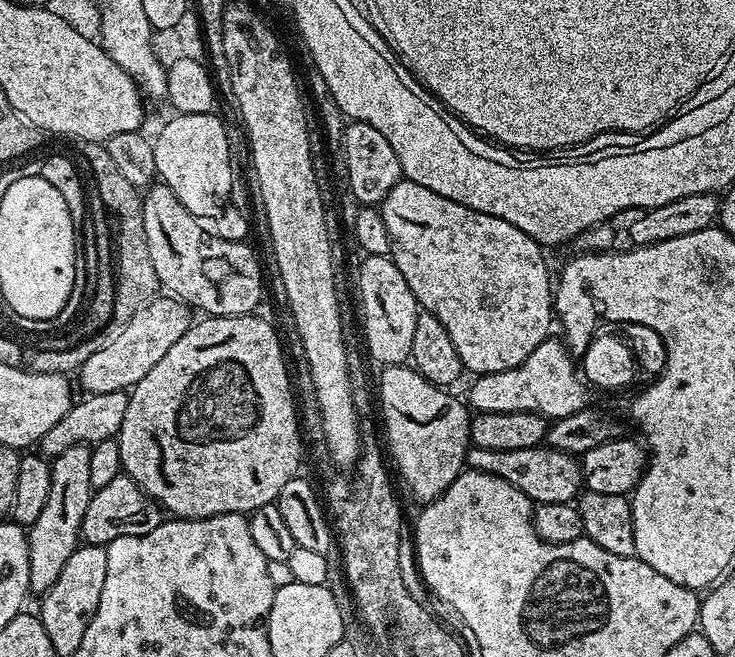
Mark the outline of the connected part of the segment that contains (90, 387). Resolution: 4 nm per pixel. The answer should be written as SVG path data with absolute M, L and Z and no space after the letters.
M168 294L157 295L143 304L138 314L126 322L122 334L118 334L110 346L98 350L98 354L90 354L90 358L86 358L86 362L78 369L80 384L85 388L83 391L88 394L106 394L135 388L138 381L146 378L146 374L154 370L158 362L162 362L166 350L170 350L170 346L174 346L174 342L186 334L190 327L188 312L189 305Z

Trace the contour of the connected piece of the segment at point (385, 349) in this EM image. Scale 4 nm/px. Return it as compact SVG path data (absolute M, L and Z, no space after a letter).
M388 256L363 257L360 264L360 308L364 311L363 343L366 352L380 363L380 366L404 364L411 354L411 342L414 339L418 305L406 278L398 266Z

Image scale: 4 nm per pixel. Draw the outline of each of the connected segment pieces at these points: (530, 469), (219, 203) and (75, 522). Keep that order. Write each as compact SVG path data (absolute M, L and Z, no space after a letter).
M547 446L522 450L482 450L469 447L466 464L471 471L494 474L510 482L510 486L518 486L518 490L522 490L522 494L529 496L536 504L575 501L582 488L579 463L568 453Z
M185 112L173 115L173 120L164 124L164 129L156 136L156 141L151 145L154 150L154 166L156 175L163 184L190 210L190 214L211 222L224 212L228 204L228 195L232 192L232 148L228 145L228 132L224 129L222 121L212 112L202 114L186 114Z
M86 444L70 446L70 450L62 450L52 461L50 470L50 495L46 497L46 506L42 506L42 514L27 529L28 557L30 558L30 589L33 593L49 592L58 582L58 574L62 574L62 566L70 562L70 554L81 543L80 527L82 518L86 518L86 506L90 506L93 489L90 486L90 454L91 447Z

